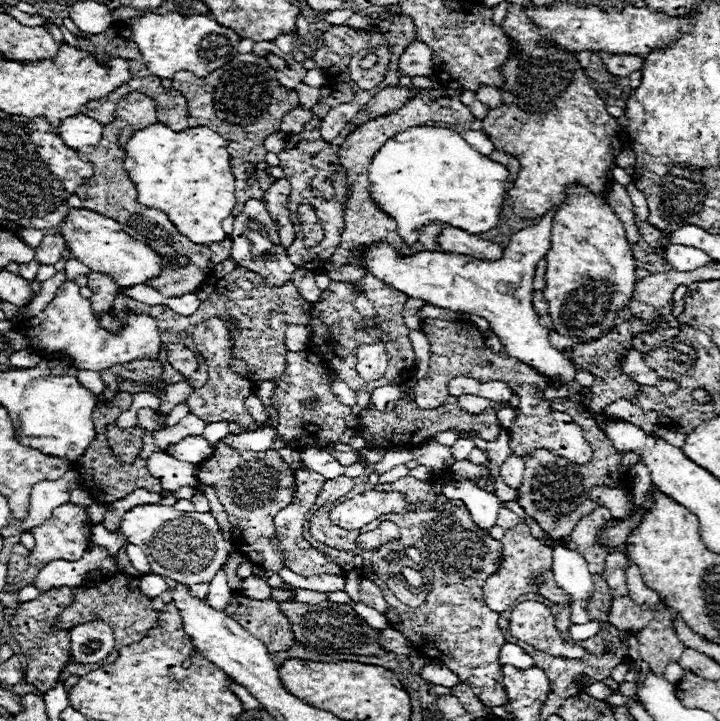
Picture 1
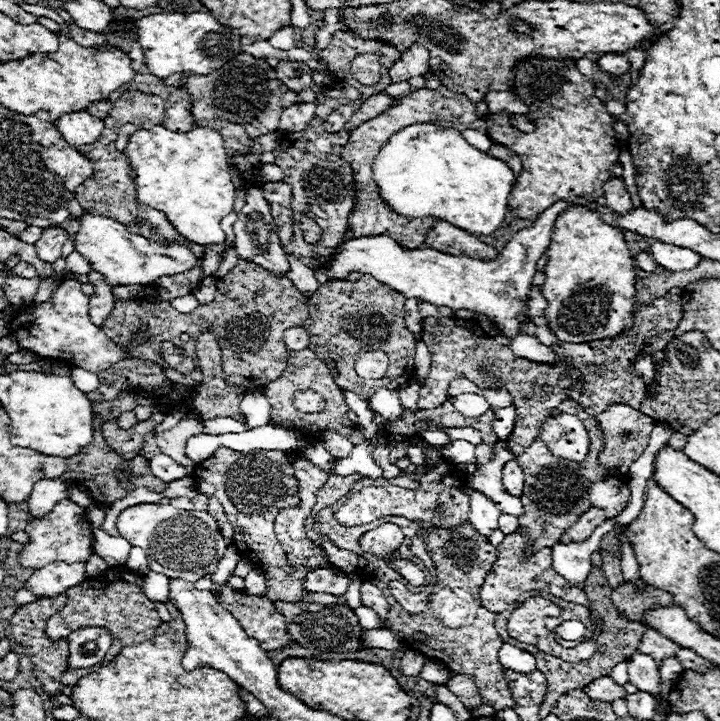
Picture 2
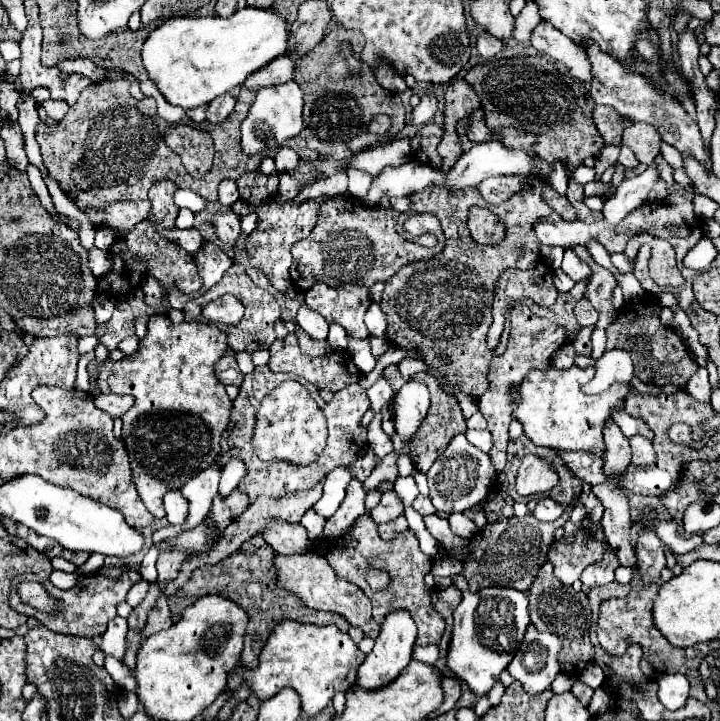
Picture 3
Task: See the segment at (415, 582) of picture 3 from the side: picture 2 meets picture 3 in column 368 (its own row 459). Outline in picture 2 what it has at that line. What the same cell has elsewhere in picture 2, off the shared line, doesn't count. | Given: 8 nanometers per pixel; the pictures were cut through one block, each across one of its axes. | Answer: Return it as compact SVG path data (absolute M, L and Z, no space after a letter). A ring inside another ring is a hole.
M562 400L554 412L568 412L574 414L582 424L588 424L588 440L590 440L590 456L584 462L572 462L566 458L554 456L546 444L538 442L532 444L524 454L516 456L518 464L524 470L524 490L522 490L522 504L524 504L524 514L518 516L520 528L524 528L530 538L534 538L534 548L552 548L560 536L578 520L580 514L590 510L590 500L588 500L588 488L592 482L604 482L606 478L616 478L614 470L600 466L598 456L604 448L604 434L598 428L594 416L590 416L578 402L574 400Z

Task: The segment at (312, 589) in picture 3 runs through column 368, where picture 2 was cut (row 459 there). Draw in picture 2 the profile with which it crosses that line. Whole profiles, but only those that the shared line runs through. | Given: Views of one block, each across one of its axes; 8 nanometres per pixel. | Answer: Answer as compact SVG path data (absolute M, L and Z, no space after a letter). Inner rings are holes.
M612 404L608 410L596 414L596 422L606 436L606 446L600 454L600 464L606 468L614 468L616 476L626 476L632 462L636 462L642 456L644 448L648 446L650 432L652 432L656 420L642 414L640 410L630 408L628 404Z

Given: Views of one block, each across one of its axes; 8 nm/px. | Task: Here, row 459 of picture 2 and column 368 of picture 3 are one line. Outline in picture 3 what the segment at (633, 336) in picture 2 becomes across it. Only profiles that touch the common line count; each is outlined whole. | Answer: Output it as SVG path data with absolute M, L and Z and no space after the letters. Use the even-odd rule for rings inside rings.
M378 568L368 570L368 584L370 584L372 590L384 590L386 580L388 580L386 570L378 570Z

